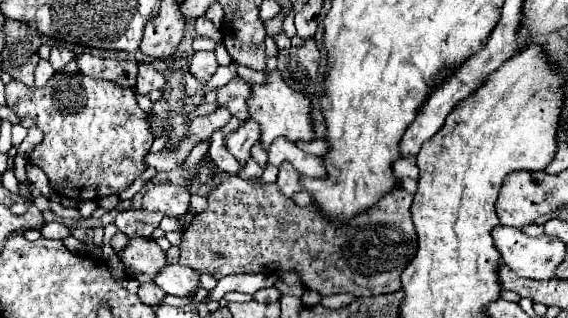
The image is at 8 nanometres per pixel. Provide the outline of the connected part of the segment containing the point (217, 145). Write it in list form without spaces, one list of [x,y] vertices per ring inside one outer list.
[[[232,118],[230,124],[226,124],[226,128],[216,130],[210,138],[210,150],[208,152],[210,152],[212,160],[216,162],[216,166],[226,174],[240,174],[244,170],[244,166],[240,162],[236,162],[234,154],[230,154],[230,150],[226,150],[226,146],[224,146],[224,134],[228,134],[230,130],[236,130],[238,124],[240,124],[240,120]]]

